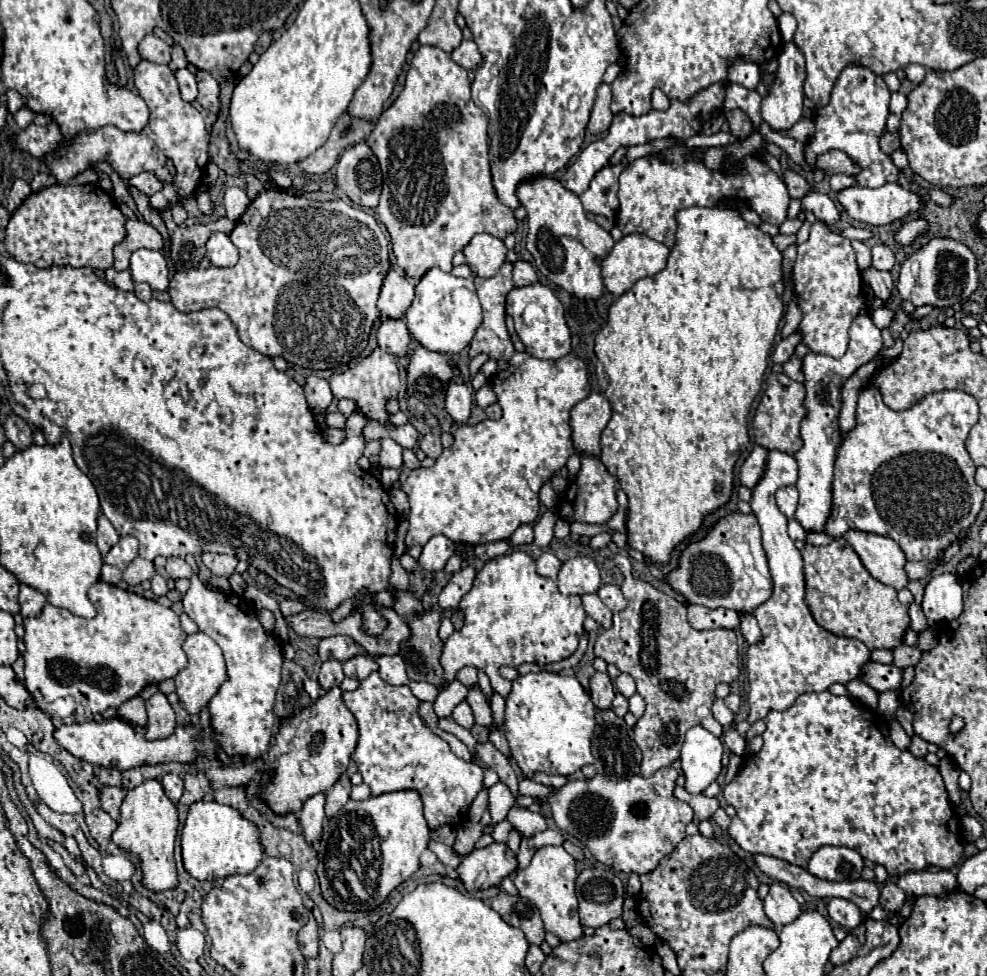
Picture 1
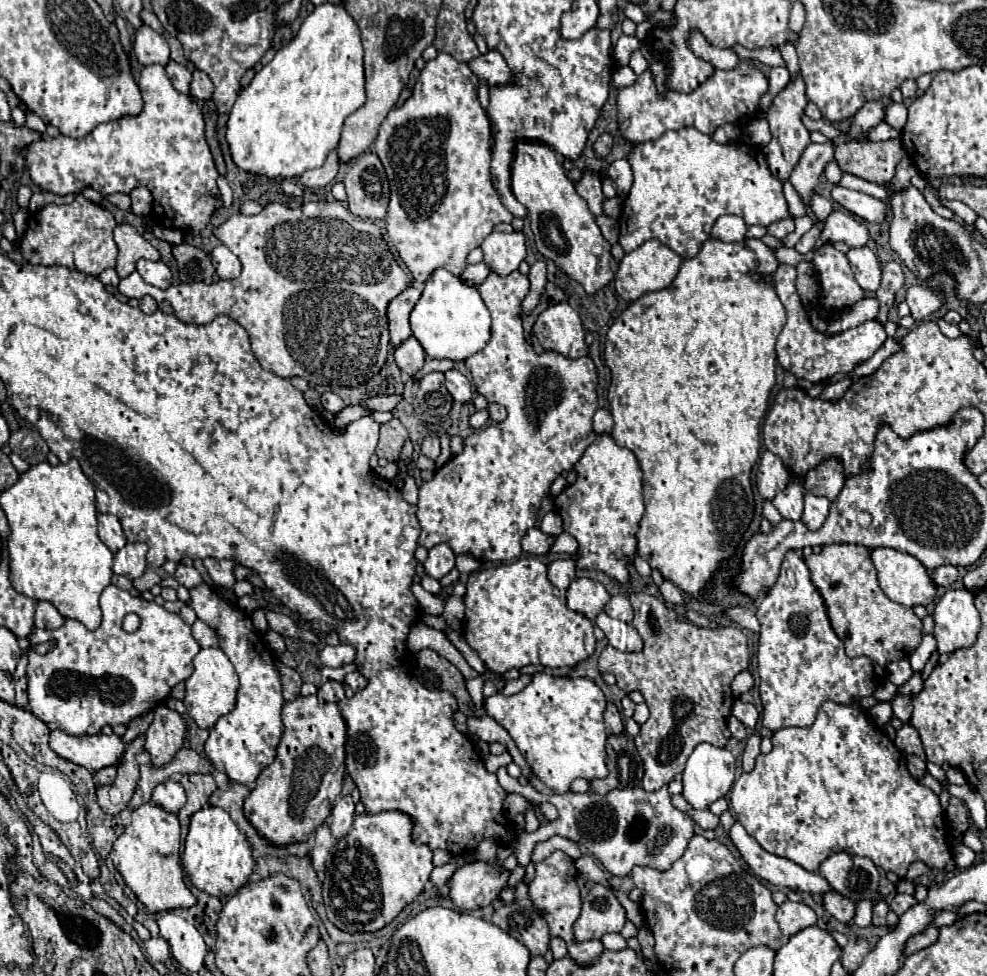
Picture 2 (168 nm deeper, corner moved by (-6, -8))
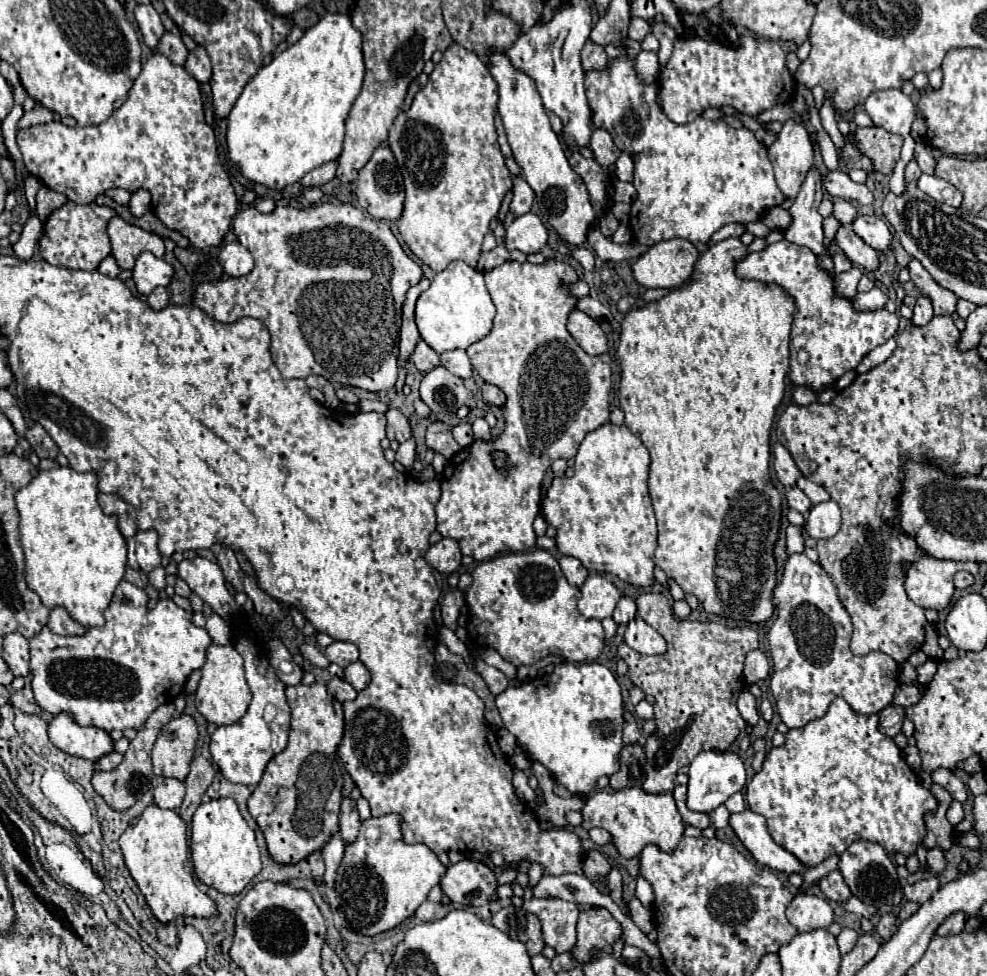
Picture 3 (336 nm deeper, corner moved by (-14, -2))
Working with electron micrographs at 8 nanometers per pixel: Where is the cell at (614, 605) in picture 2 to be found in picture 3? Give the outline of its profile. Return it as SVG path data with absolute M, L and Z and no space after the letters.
M622 596L620 602L616 604L616 610L612 614L616 624L626 624L630 618L636 616L636 602L630 596Z

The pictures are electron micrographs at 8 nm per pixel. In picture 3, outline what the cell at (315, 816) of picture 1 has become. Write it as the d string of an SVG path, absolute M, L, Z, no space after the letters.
M334 834L324 846L322 846L322 858L324 858L324 864L326 864L326 872L324 872L324 882L328 886L334 886L334 878L336 878L336 870L340 866L340 860L342 860L342 854L344 854L344 840Z

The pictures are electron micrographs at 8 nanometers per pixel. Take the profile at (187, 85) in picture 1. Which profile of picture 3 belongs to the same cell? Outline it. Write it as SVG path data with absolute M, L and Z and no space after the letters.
M166 32L162 36L162 42L158 44L158 52L164 54L172 64L178 64L178 66L184 66L186 58L188 58L188 50L186 50L184 42L170 32Z

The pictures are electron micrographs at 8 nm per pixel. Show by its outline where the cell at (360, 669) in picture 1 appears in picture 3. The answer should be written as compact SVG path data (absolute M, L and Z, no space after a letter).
M352 662L350 666L346 666L344 670L344 680L350 682L358 692L366 688L366 684L370 682L370 672L366 670L366 666L362 662Z

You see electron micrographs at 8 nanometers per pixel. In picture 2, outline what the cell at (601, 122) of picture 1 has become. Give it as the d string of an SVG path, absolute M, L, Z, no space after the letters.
M600 134L600 136L596 138L596 142L592 144L596 158L606 158L608 152L610 152L610 148L612 148L612 142L614 142L614 140L612 140L610 134Z

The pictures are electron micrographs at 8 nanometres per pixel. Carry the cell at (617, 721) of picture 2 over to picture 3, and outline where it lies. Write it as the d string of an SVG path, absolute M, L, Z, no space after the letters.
M624 710L624 744L636 742L638 742L638 722L628 710Z

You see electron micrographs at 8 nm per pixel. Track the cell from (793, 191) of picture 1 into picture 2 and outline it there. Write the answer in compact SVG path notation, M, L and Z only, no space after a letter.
M816 194L816 196L812 198L810 210L814 212L814 216L816 216L818 220L826 220L826 216L830 216L830 212L832 212L834 208L832 208L832 202L830 202L830 200L826 200L826 198L822 198L822 196Z

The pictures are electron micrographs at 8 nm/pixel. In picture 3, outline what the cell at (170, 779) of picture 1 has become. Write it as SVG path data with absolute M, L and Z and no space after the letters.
M162 778L154 788L154 802L160 808L176 810L182 804L184 796L186 796L186 786L176 778Z

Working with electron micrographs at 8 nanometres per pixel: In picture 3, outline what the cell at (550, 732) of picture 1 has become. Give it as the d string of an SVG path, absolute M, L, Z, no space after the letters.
M564 662L554 668L550 676L534 678L518 686L506 688L496 696L504 728L516 736L516 740L528 748L530 758L544 764L556 778L558 784L566 786L572 794L588 796L596 790L600 776L612 776L618 772L618 758L622 750L622 694L612 672L598 664L572 664Z

